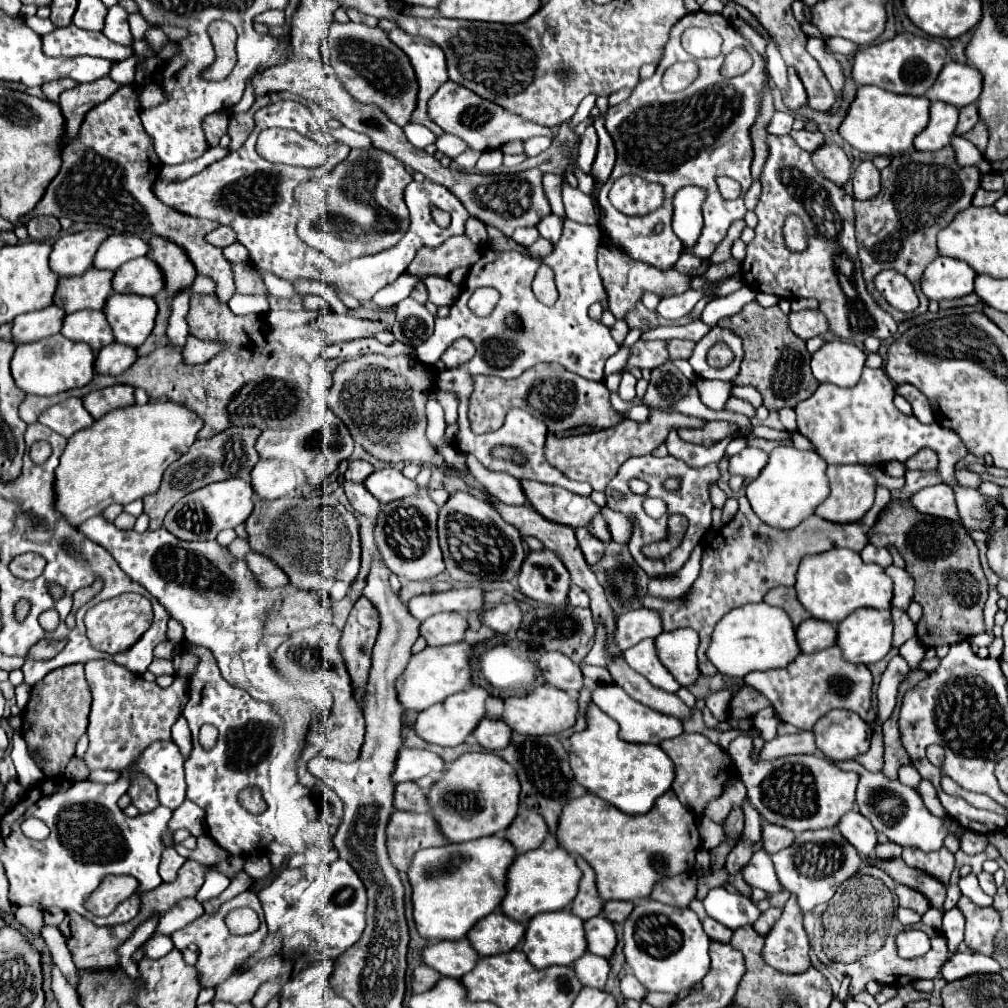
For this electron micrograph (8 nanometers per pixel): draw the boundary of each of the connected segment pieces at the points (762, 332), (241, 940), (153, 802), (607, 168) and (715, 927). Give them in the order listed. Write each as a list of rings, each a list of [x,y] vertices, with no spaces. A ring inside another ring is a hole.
[[[751,301],[737,315],[721,319],[717,325],[731,329],[743,341],[745,357],[739,377],[735,377],[733,385],[753,385],[763,395],[765,407],[769,411],[795,407],[799,401],[811,397],[819,387],[809,369],[811,355],[805,349],[805,341],[789,329],[787,315],[777,305],[765,309],[757,301]]]
[[[241,893],[239,897],[233,897],[231,901],[223,903],[223,905],[219,907],[219,911],[213,913],[213,915],[203,913],[199,919],[195,919],[195,921],[189,923],[187,927],[183,927],[183,929],[179,929],[179,931],[175,931],[175,933],[171,935],[173,945],[175,945],[177,949],[185,949],[189,943],[197,943],[197,945],[199,945],[197,973],[199,973],[199,981],[203,981],[203,989],[215,987],[215,985],[223,983],[249,955],[253,955],[253,953],[261,947],[261,943],[263,943],[263,939],[265,939],[265,935],[267,935],[267,925],[265,925],[265,919],[263,919],[263,909],[261,909],[261,905],[259,905],[259,899],[257,899],[257,897],[243,897],[243,895],[245,895],[245,893]],[[237,907],[251,907],[253,911],[259,913],[261,925],[259,925],[259,929],[257,929],[255,933],[249,933],[249,935],[233,935],[233,933],[227,929],[227,925],[225,925],[223,919],[225,919],[225,915],[227,915],[231,909],[237,909]]]
[[[133,773],[131,775],[131,785],[129,785],[129,797],[131,803],[141,811],[147,813],[159,805],[157,801],[157,785],[145,775],[145,773]]]
[[[599,115],[593,125],[595,125],[597,135],[599,135],[599,149],[597,149],[597,157],[593,161],[593,167],[591,167],[591,175],[595,179],[595,191],[591,193],[591,197],[597,199],[601,185],[611,175],[611,169],[613,169],[613,163],[615,163],[615,147],[613,147],[613,141],[611,141],[607,129],[603,127],[603,115]]]
[[[707,917],[707,919],[703,921],[703,929],[705,929],[705,933],[707,933],[711,939],[721,941],[721,943],[729,943],[729,941],[731,941],[731,935],[733,935],[733,931],[731,931],[729,927],[721,925],[719,921],[715,921],[715,919],[711,919],[711,917]]]

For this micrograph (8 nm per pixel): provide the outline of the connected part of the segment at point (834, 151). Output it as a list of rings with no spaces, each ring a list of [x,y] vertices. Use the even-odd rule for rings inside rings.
[[[823,143],[823,149],[815,149],[815,153],[811,153],[811,161],[823,177],[839,187],[851,179],[851,159],[835,143]]]

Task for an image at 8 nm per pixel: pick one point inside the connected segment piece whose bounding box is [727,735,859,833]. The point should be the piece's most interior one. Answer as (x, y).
(801, 792)

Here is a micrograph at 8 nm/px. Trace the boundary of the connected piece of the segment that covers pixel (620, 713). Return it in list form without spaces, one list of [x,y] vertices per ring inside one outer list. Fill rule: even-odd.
[[[609,683],[609,685],[597,685],[597,689],[593,691],[593,703],[603,711],[607,713],[611,719],[615,719],[621,729],[619,729],[619,737],[623,741],[629,741],[629,743],[655,743],[659,745],[661,741],[665,739],[673,739],[673,737],[679,737],[683,733],[683,725],[677,717],[671,717],[671,715],[665,715],[665,713],[659,713],[659,711],[653,711],[651,707],[631,699],[619,685],[615,683]]]

